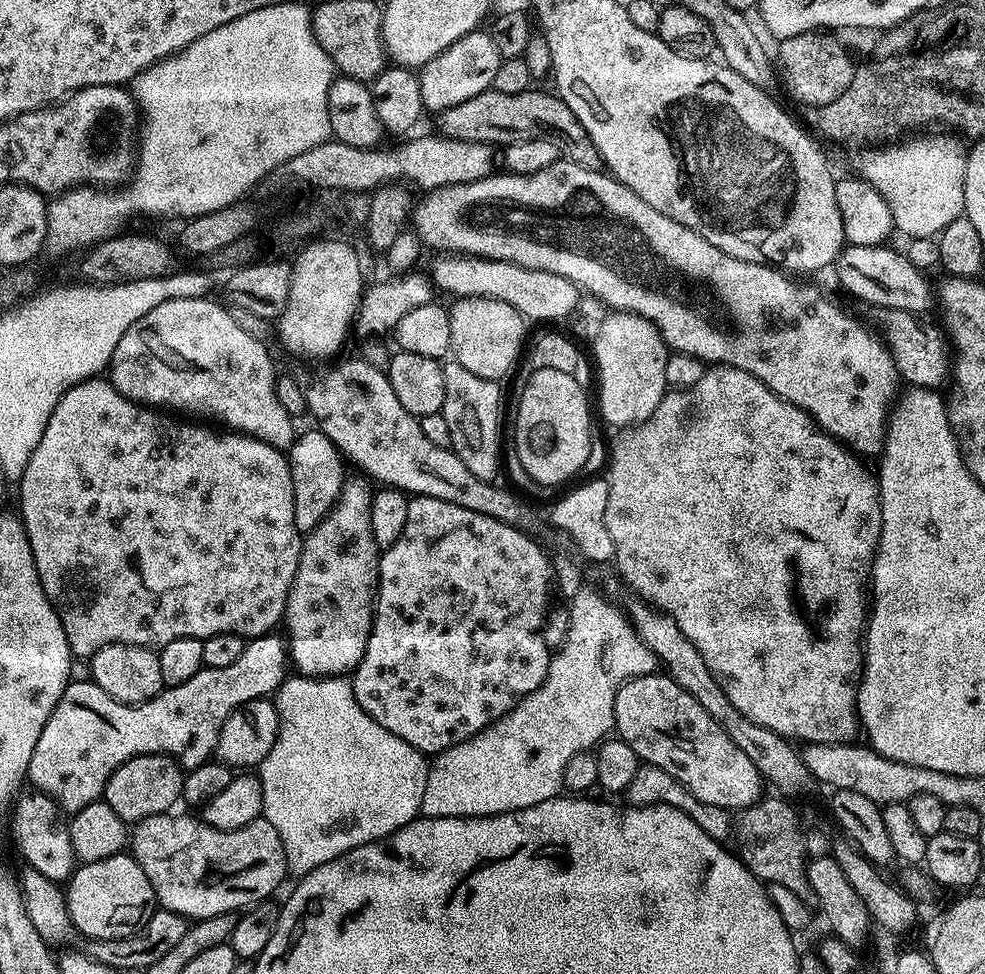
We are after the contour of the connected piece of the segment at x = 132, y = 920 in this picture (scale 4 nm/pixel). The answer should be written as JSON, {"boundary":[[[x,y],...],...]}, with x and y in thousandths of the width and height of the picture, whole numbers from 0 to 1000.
{"boundary":[[[132,877],[82,886],[68,905],[67,919],[74,954],[90,966],[128,963],[146,952],[160,932],[148,893]]]}

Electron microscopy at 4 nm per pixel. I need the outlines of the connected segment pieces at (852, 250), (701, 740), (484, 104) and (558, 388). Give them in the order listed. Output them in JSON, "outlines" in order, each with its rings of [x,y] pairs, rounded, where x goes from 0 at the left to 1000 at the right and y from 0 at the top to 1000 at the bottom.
{"outlines":[[[[901,249],[887,253],[867,253],[861,251],[853,256],[849,264],[847,278],[853,292],[869,308],[877,312],[886,312],[889,318],[920,318],[935,322],[942,316],[946,302],[942,298],[939,280],[924,269],[917,258],[909,259]]],[[[663,692],[637,698],[627,708],[623,733],[624,755],[637,762],[648,779],[676,791],[713,823],[749,831],[760,830],[773,820],[774,798],[765,782],[681,694]]],[[[496,92],[489,97],[481,97],[481,101],[473,101],[473,105],[465,105],[465,109],[457,109],[457,113],[446,116],[446,139],[501,150],[515,150],[522,146],[555,140],[557,144],[563,144],[569,149],[576,163],[592,172],[610,176],[611,165],[607,154],[603,146],[599,146],[595,129],[591,129],[591,125],[583,121],[579,109],[575,109],[575,105],[571,105],[569,100],[559,93],[556,93],[557,95],[544,93],[510,97]]],[[[546,380],[535,387],[532,399],[528,402],[528,412],[524,415],[524,451],[522,457],[526,469],[530,472],[534,487],[544,494],[545,498],[576,498],[580,489],[585,489],[597,476],[601,468],[601,427],[597,424],[598,403],[579,384],[571,384],[571,380]]]]}

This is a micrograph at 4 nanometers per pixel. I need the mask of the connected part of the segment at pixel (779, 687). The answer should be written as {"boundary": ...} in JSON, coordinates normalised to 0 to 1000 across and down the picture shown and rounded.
{"boundary":[[[723,376],[715,383],[715,387],[709,393],[699,398],[675,401],[672,413],[660,425],[658,429],[650,435],[641,436],[628,445],[629,449],[621,456],[621,473],[617,476],[617,502],[619,511],[615,511],[615,544],[619,544],[619,556],[623,556],[623,569],[621,575],[625,583],[629,586],[629,591],[647,608],[649,615],[653,619],[660,620],[664,624],[669,624],[677,632],[688,641],[688,647],[705,659],[709,671],[721,684],[727,699],[737,708],[737,717],[750,731],[757,733],[761,741],[770,741],[770,745],[778,745],[778,749],[786,749],[786,754],[798,757],[805,762],[822,764],[860,764],[868,761],[871,756],[871,730],[870,710],[873,707],[873,696],[877,692],[877,663],[874,660],[879,649],[879,638],[883,631],[883,592],[885,589],[885,579],[889,575],[889,564],[893,562],[893,499],[890,490],[881,480],[877,480],[878,473],[864,460],[853,455],[849,449],[837,443],[820,424],[815,423],[810,417],[803,415],[800,411],[795,411],[790,405],[783,402],[774,391],[765,388],[757,380],[748,378],[737,378],[734,376]]]}

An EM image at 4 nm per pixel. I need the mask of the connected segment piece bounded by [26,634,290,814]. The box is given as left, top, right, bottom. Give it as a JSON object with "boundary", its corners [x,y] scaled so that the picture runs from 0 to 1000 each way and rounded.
{"boundary":[[[273,651],[253,656],[242,680],[234,680],[234,684],[228,686],[206,685],[201,692],[197,692],[197,696],[176,706],[168,705],[165,710],[152,717],[152,721],[139,724],[125,723],[112,717],[112,713],[94,702],[92,697],[74,697],[63,713],[59,725],[55,725],[47,745],[43,745],[39,766],[35,766],[35,774],[30,774],[27,804],[34,805],[38,814],[49,817],[62,835],[74,836],[91,824],[101,822],[106,816],[106,808],[112,795],[116,795],[120,786],[132,782],[132,778],[137,776],[165,772],[181,780],[188,791],[212,783],[216,779],[221,754],[229,737],[234,737],[238,728],[250,721],[275,716],[281,704],[289,698],[293,686],[294,675],[289,658],[285,654],[283,657],[280,651]]]}

